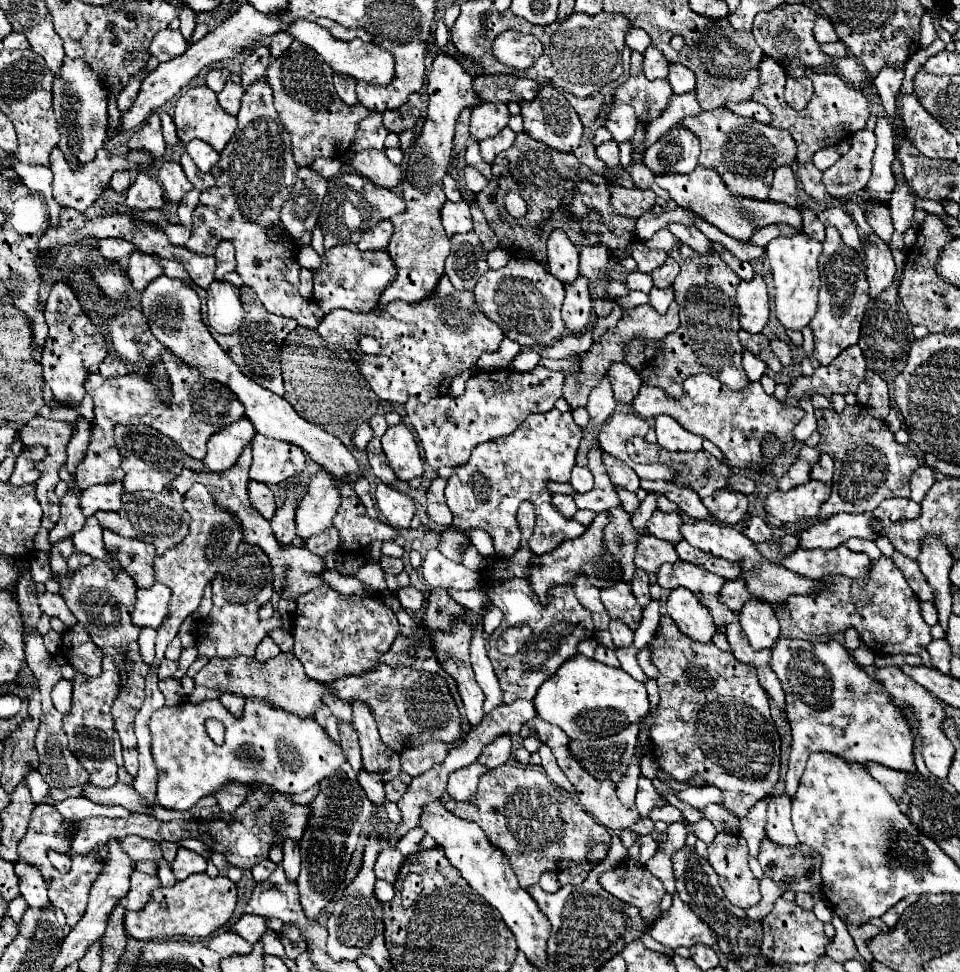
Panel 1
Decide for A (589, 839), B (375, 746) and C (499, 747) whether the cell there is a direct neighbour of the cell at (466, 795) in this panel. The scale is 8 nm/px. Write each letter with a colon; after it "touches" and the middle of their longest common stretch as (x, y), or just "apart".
A: touches (476, 791)
B: apart
C: touches (481, 765)

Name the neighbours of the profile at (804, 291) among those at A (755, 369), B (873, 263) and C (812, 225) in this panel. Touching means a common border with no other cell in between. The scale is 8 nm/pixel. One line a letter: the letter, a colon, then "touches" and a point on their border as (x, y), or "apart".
A: apart
B: apart
C: touches (811, 236)

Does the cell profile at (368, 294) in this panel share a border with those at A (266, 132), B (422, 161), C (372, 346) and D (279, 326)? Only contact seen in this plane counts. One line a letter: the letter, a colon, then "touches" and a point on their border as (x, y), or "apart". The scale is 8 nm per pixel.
A: touches (318, 307)
B: touches (393, 278)
C: apart
D: apart

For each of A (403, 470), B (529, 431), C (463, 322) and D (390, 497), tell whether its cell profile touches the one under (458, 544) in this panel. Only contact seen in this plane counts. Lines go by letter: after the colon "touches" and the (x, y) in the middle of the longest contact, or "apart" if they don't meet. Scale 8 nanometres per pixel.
A: apart
B: touches (458, 530)
C: apart
D: apart

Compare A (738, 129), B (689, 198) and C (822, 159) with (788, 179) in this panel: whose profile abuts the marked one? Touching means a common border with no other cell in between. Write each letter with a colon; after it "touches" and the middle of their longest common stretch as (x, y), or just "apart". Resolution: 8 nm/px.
A: touches (772, 177)
B: touches (782, 202)
C: apart

